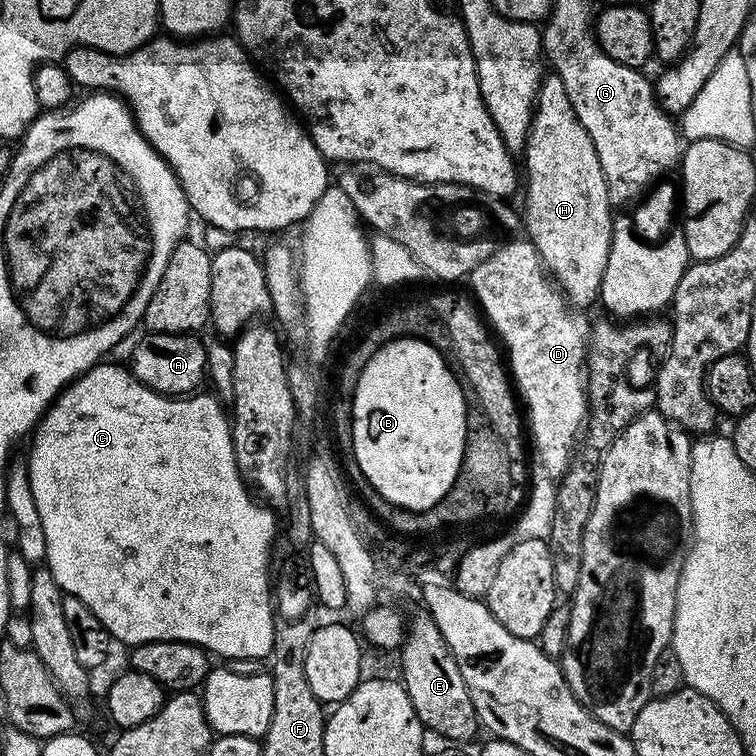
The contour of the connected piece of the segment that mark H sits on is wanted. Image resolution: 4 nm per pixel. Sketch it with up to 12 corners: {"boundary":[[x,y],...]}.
{"boundary":[[545,75],[523,231],[568,303],[600,295],[614,205],[566,86]]}

